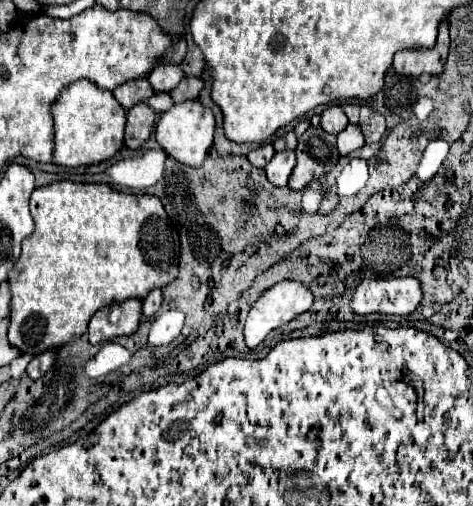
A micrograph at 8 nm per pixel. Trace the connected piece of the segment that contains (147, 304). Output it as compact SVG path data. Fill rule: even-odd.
M153 290L143 298L143 318L153 318L161 306L161 290Z

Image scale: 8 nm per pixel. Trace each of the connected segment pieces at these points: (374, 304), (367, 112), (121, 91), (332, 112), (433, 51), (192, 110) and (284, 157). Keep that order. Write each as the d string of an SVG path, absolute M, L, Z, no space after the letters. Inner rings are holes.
M415 278L361 280L351 298L355 314L411 314L421 302L421 286Z
M361 106L359 126L365 136L365 142L379 142L385 134L385 118L369 106Z
M137 78L137 80L129 80L121 84L119 88L115 88L113 96L125 110L129 110L131 106L145 102L149 96L153 96L153 88L147 78Z
M329 106L323 114L321 114L321 128L329 134L339 134L341 130L345 130L345 126L349 124L345 112L339 106Z
M447 20L439 26L439 36L435 46L431 48L411 48L399 50L393 58L393 68L403 76L423 76L423 74L439 74L443 70L445 58L449 52L449 24Z
M199 100L173 104L167 112L161 114L155 126L155 138L159 146L167 152L167 156L175 158L187 166L201 166L205 156L213 146L213 132L215 132L215 116L209 108L205 108Z
M283 150L283 152L275 152L273 160L267 162L265 174L273 186L287 186L293 168L295 168L295 152Z

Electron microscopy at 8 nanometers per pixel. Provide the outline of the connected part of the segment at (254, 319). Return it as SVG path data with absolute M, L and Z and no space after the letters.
M283 280L275 286L271 286L267 292L263 292L259 296L259 300L255 300L255 304L251 306L249 314L247 314L247 322L245 322L245 342L249 348L255 348L271 330L285 326L287 322L291 322L297 314L303 314L311 308L313 304L313 294L305 284L299 282L291 282L291 280Z

